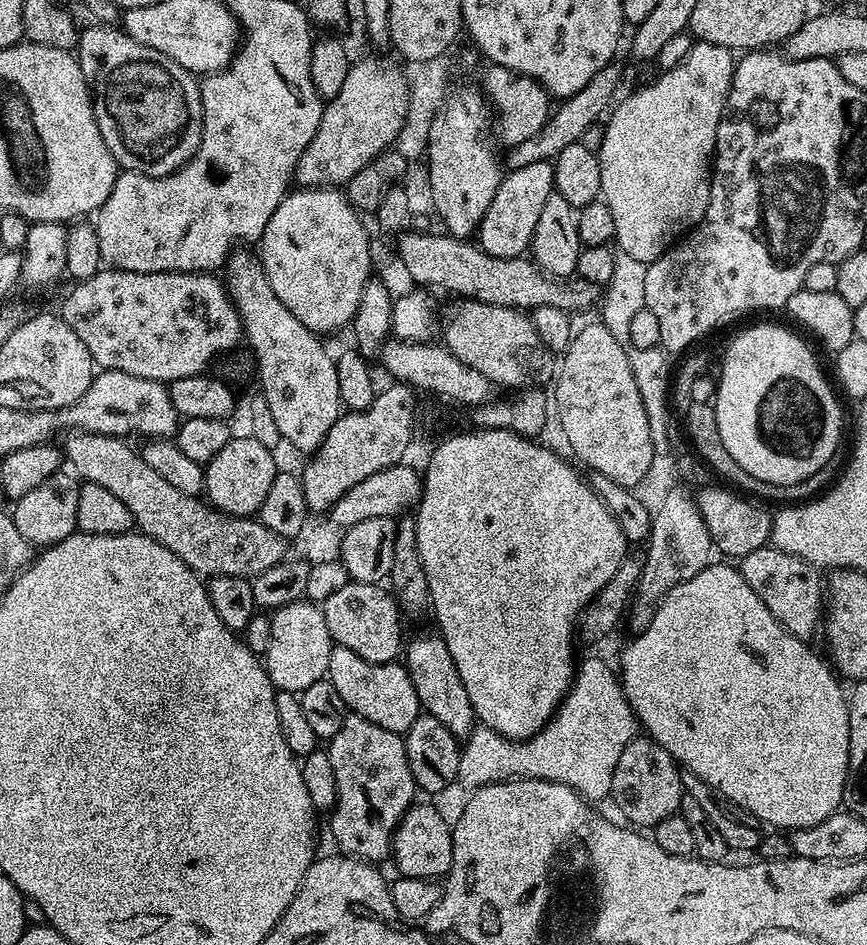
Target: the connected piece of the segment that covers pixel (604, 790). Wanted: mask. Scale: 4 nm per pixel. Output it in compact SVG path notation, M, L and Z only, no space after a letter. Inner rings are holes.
M588 658L577 665L572 685L565 694L563 702L557 708L555 716L537 736L528 740L508 740L494 730L478 726L468 739L463 741L458 762L456 784L459 787L475 790L487 784L501 784L503 780L549 780L570 786L576 793L589 802L597 802L609 795L612 790L614 766L618 766L618 757L622 750L637 735L638 721L632 711L628 695L615 669L600 658Z

